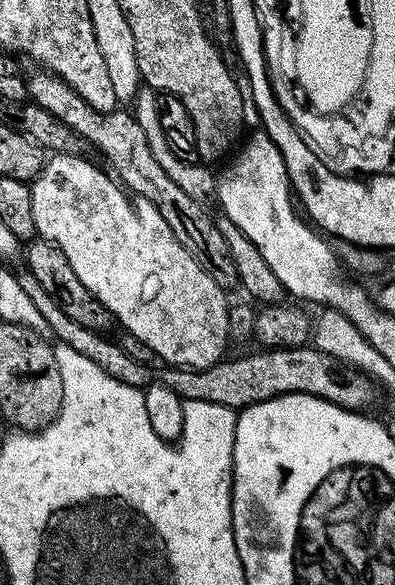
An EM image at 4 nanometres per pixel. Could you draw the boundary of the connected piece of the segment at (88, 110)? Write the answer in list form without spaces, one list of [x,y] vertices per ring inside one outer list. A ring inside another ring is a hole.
[[[48,72],[30,73],[29,98],[32,105],[41,106],[51,116],[55,116],[63,124],[67,124],[79,136],[83,136],[97,149],[98,155],[109,161],[108,169],[115,175],[116,181],[130,195],[147,200],[159,208],[159,216],[167,220],[171,232],[175,232],[175,240],[195,256],[195,260],[223,288],[236,287],[238,285],[235,272],[235,260],[231,260],[231,252],[227,248],[227,240],[223,240],[223,232],[213,223],[213,218],[205,207],[199,205],[155,160],[155,152],[151,152],[151,144],[147,144],[147,135],[143,128],[139,128],[136,118],[128,109],[96,110],[67,85],[59,76]],[[117,173],[117,174],[116,174]]]

